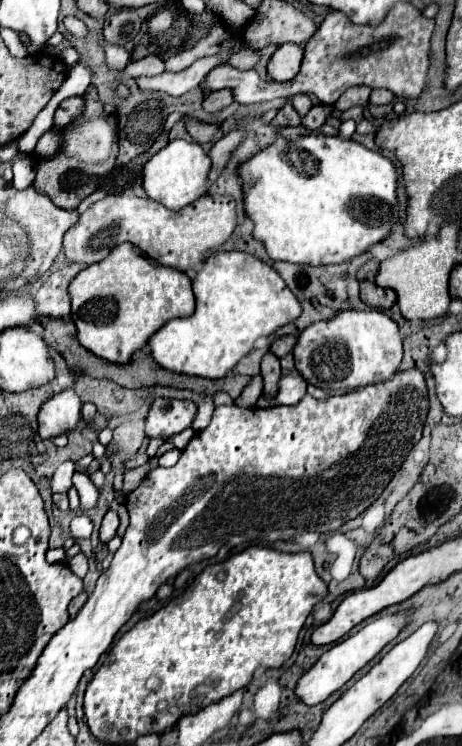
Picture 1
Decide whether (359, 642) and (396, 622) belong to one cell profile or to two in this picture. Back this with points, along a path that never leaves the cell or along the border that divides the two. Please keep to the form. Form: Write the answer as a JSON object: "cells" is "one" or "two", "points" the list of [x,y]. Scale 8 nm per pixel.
{"cells":"one","points":[[377,633]]}

